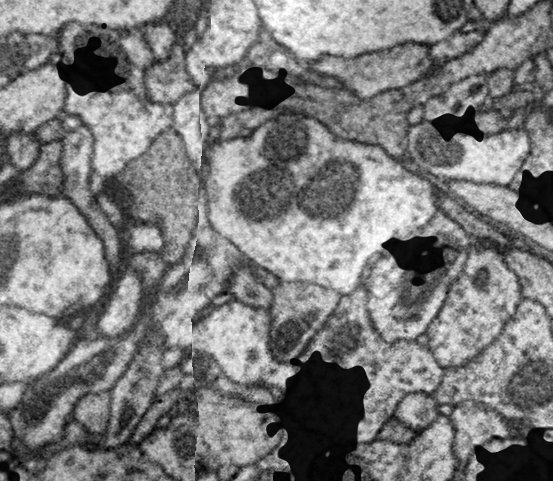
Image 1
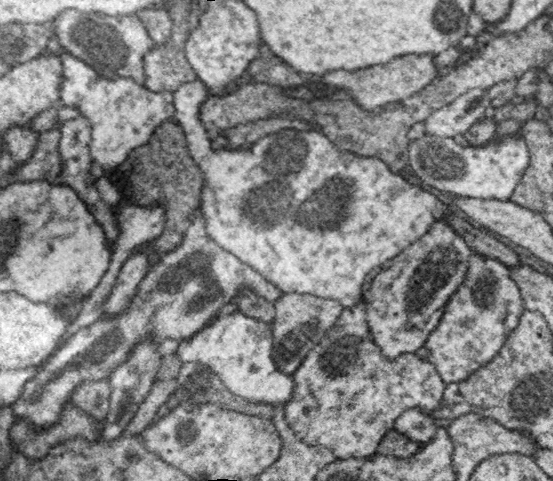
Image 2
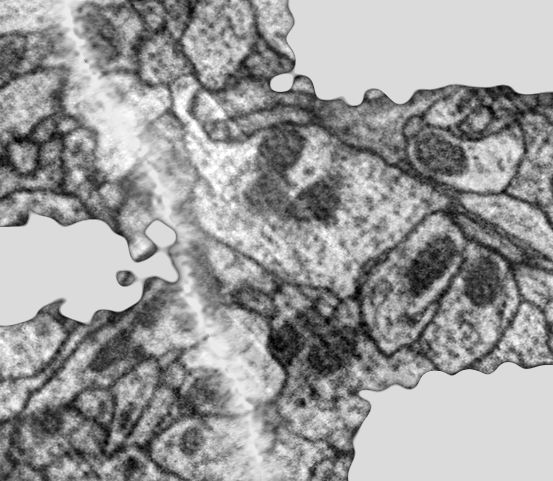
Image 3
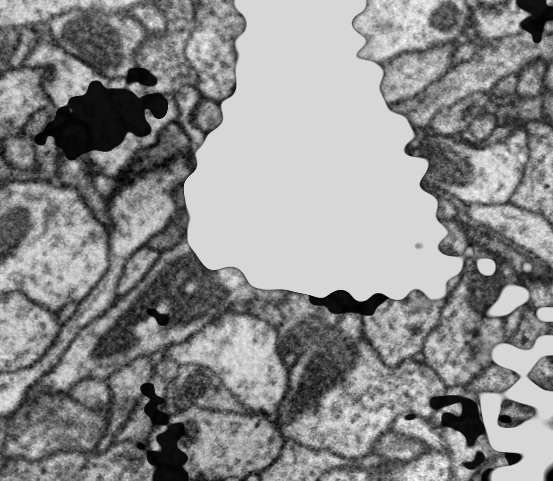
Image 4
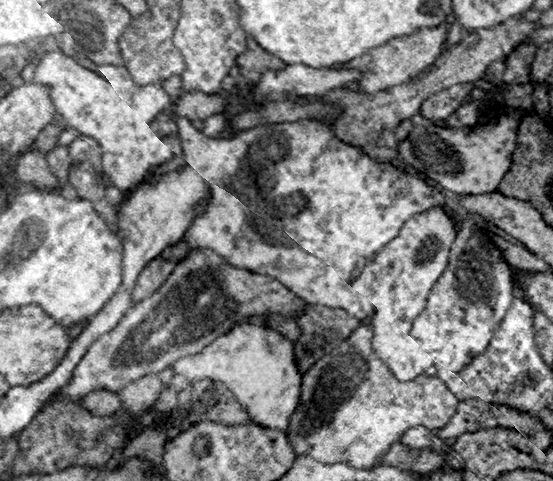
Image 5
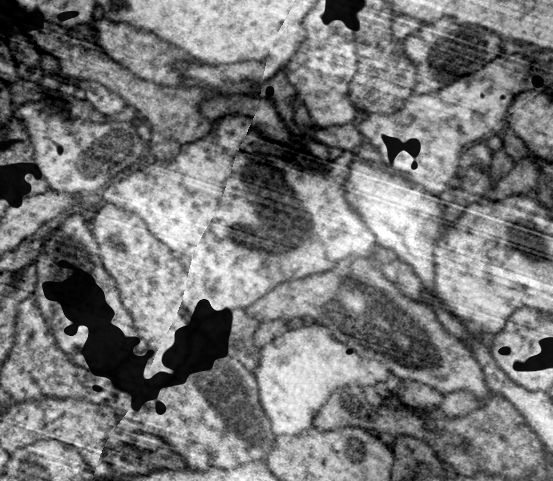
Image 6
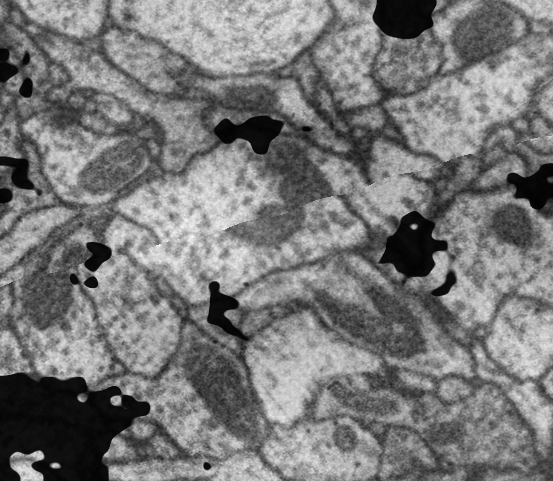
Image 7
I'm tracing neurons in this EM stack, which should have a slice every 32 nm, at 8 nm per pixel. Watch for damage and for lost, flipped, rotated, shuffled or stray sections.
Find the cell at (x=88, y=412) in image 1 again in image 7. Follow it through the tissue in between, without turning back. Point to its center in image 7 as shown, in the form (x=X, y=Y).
(x=449, y=390)

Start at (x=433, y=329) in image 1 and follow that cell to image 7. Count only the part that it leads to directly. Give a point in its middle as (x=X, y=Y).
(x=56, y=326)

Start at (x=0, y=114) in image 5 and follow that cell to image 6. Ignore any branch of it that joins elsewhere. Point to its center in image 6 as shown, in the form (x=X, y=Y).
(x=550, y=133)

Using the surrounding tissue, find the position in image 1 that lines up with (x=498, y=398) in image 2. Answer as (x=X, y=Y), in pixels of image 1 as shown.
(x=498, y=386)

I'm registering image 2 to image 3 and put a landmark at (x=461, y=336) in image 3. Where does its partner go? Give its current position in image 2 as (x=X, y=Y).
(x=465, y=344)

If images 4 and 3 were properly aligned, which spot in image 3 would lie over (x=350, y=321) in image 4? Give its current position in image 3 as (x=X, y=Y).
(x=346, y=313)

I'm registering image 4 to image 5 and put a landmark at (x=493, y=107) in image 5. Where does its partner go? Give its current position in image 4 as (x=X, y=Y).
(x=506, y=120)

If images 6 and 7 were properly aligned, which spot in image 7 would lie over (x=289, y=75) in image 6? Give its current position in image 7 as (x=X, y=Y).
(x=313, y=55)

